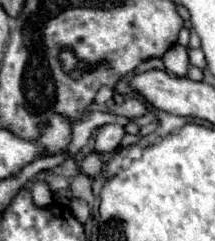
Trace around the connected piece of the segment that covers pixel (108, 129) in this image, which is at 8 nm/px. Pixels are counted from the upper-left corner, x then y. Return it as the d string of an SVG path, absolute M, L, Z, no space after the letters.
M105 124L99 128L97 140L95 140L95 148L97 152L113 152L121 140L125 136L125 128L119 124Z

